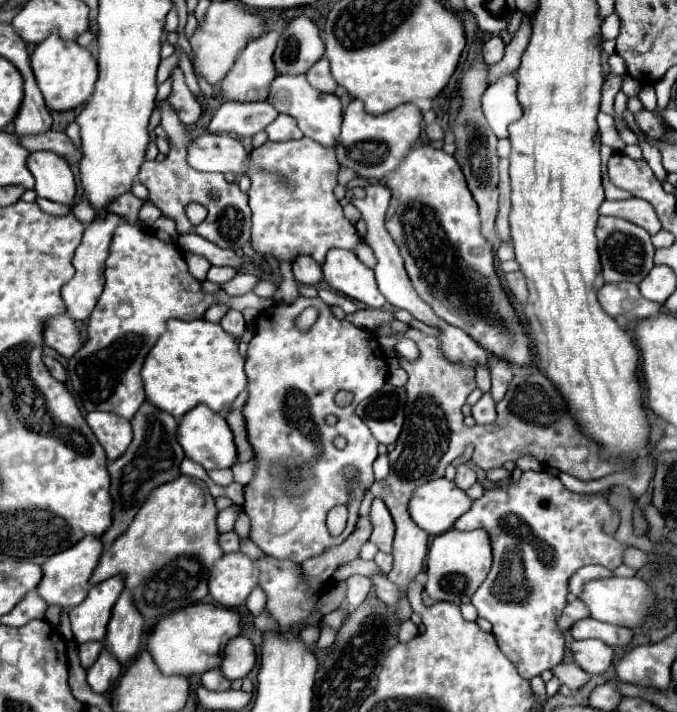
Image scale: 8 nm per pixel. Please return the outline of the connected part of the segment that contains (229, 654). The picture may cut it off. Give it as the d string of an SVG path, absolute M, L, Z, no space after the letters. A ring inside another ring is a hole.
M238 636L230 642L230 646L226 646L220 670L228 680L238 680L246 678L254 668L254 664L256 664L256 650L252 642L246 636Z

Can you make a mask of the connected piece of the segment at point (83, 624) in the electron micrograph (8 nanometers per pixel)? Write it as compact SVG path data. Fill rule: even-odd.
M114 576L110 580L100 582L98 586L92 586L86 600L70 610L72 632L78 644L104 640L110 610L116 604L122 590L124 590L122 576Z

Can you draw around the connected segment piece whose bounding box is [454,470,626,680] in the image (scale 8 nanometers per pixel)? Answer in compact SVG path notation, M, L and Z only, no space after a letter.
M530 470L522 472L518 480L508 478L504 486L486 488L482 498L474 500L470 510L454 524L456 530L484 528L490 534L494 564L488 578L472 596L472 604L476 606L478 616L492 622L492 632L500 640L498 646L516 666L520 676L528 680L540 676L544 670L550 670L564 658L564 636L556 626L556 618L562 612L562 606L566 606L570 574L588 564L600 564L608 570L614 570L622 564L622 552L626 546L622 548L622 544L602 528L608 514L612 514L612 508L606 504L604 494L574 494L564 488L560 478L544 470Z

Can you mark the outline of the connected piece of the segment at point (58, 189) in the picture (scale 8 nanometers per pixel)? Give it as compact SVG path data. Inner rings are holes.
M38 150L28 154L28 170L36 178L36 194L52 202L72 204L76 196L74 174L64 156L52 150Z

